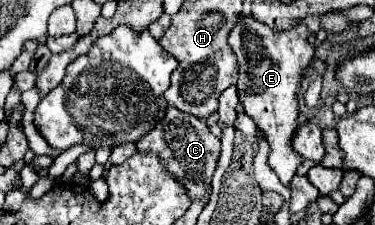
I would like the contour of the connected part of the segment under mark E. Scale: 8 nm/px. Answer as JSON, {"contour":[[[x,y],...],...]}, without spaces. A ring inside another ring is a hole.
{"contour":[[[237,16],[235,28],[229,34],[229,46],[237,54],[239,62],[239,100],[245,106],[245,112],[255,120],[255,124],[265,132],[271,146],[269,166],[277,172],[279,180],[289,186],[291,176],[295,176],[297,166],[303,162],[291,150],[291,136],[297,130],[297,90],[301,86],[301,74],[309,66],[313,52],[326,39],[327,32],[320,29],[314,45],[307,42],[309,30],[305,24],[293,28],[291,32],[275,32],[267,24],[259,24],[255,16]]]}

